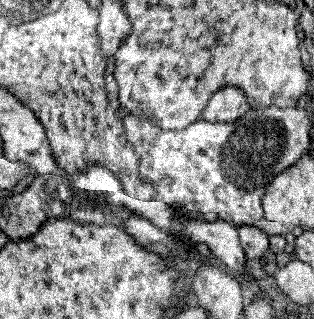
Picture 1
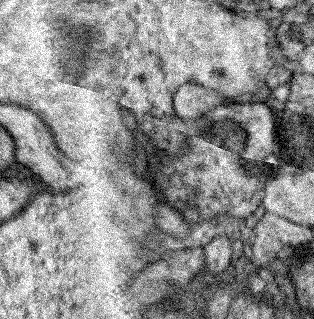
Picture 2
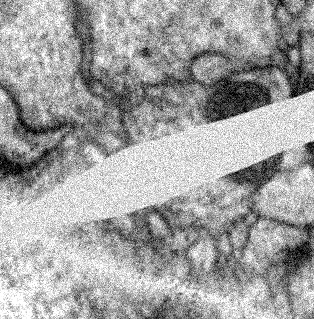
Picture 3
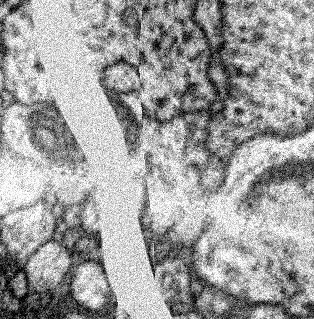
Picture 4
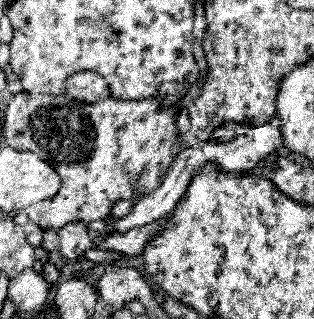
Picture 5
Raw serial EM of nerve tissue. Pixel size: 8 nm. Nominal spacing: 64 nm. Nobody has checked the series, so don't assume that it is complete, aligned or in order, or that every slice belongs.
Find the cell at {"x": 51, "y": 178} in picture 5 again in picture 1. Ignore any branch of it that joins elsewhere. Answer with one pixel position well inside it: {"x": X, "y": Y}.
{"x": 301, "y": 197}

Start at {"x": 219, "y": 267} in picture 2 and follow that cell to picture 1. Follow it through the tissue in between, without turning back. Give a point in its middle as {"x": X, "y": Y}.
{"x": 254, "y": 242}

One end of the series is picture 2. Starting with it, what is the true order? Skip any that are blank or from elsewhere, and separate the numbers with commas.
2, 3, 5, 4, 1

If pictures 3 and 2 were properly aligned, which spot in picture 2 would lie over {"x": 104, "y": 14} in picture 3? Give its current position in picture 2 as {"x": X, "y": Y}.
{"x": 110, "y": 34}

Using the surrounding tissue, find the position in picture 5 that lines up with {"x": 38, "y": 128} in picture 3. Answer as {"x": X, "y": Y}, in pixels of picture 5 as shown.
{"x": 258, "y": 121}

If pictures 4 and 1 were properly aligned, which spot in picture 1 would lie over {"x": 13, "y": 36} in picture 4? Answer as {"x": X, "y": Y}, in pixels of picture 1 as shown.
{"x": 289, "y": 33}

